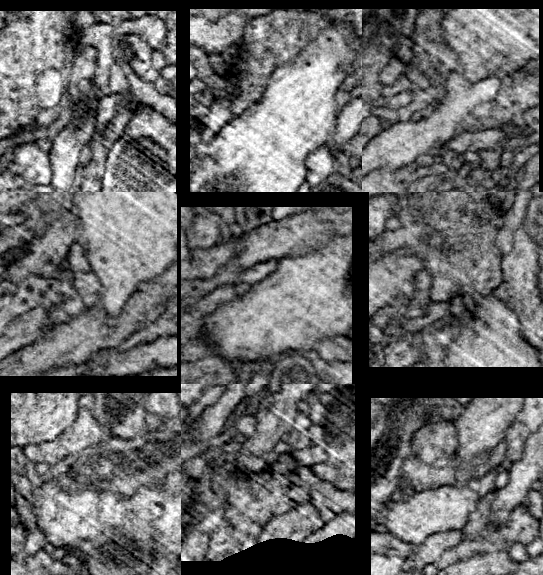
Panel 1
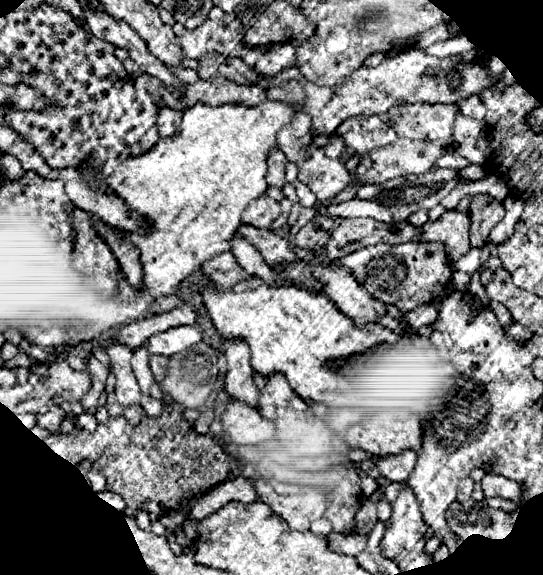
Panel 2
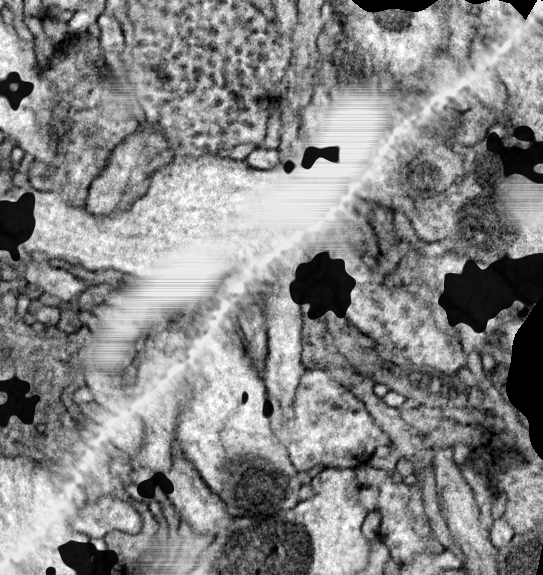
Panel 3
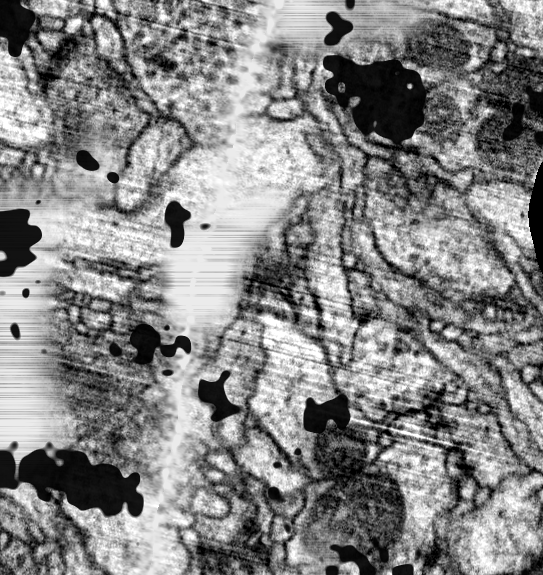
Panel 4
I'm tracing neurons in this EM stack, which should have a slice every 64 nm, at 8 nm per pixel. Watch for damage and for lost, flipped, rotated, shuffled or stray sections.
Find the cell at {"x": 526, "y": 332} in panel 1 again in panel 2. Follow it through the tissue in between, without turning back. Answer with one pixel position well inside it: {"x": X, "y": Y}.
{"x": 412, "y": 76}

